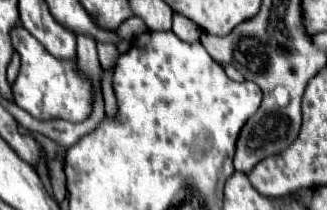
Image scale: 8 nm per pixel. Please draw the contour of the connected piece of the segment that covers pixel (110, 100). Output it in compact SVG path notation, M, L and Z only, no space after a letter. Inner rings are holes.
M112 71L103 72L101 82L106 118L112 118L118 113L118 103L112 88L112 76Z

